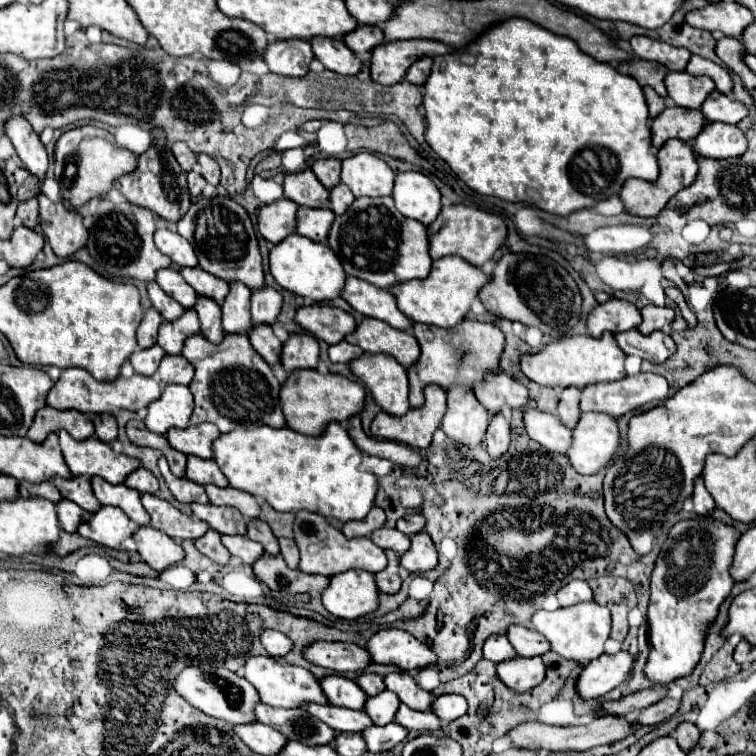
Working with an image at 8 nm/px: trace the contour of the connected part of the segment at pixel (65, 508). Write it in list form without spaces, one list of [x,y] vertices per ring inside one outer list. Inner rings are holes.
[[[66,499],[58,501],[56,509],[58,509],[60,525],[62,525],[62,529],[64,529],[64,531],[68,531],[68,533],[76,533],[78,523],[82,523],[82,521],[90,519],[90,513],[82,511],[82,507],[78,507],[78,505],[74,505],[72,501],[66,501]]]

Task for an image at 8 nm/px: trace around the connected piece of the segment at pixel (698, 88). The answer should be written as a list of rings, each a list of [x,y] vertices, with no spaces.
[[[670,71],[664,77],[664,85],[668,91],[668,97],[678,107],[698,109],[704,99],[714,91],[714,81],[710,77],[694,77],[686,71]]]

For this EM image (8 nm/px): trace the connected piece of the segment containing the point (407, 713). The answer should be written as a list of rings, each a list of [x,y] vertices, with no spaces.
[[[404,703],[400,705],[394,721],[406,729],[416,729],[416,731],[434,731],[442,725],[440,719],[430,709],[428,711],[416,711],[416,709],[406,707]]]

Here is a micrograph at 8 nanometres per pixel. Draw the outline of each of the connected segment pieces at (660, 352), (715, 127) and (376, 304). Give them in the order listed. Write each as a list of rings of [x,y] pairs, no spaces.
[[[636,329],[616,333],[616,341],[626,355],[638,355],[650,363],[664,363],[670,355],[676,353],[676,343],[664,331],[654,331],[642,335]]]
[[[706,123],[694,139],[694,153],[712,159],[730,159],[746,151],[746,137],[736,125]]]
[[[348,277],[346,287],[342,291],[342,299],[346,299],[358,313],[374,319],[382,319],[388,325],[410,331],[414,325],[394,303],[394,295],[388,289],[378,289],[368,281],[358,281],[358,277]]]

